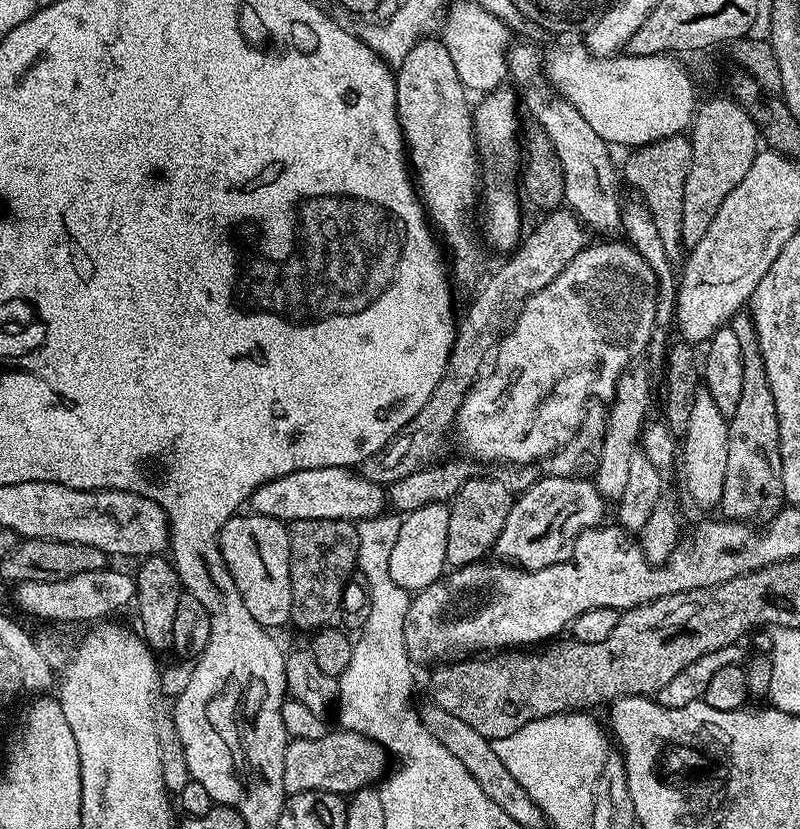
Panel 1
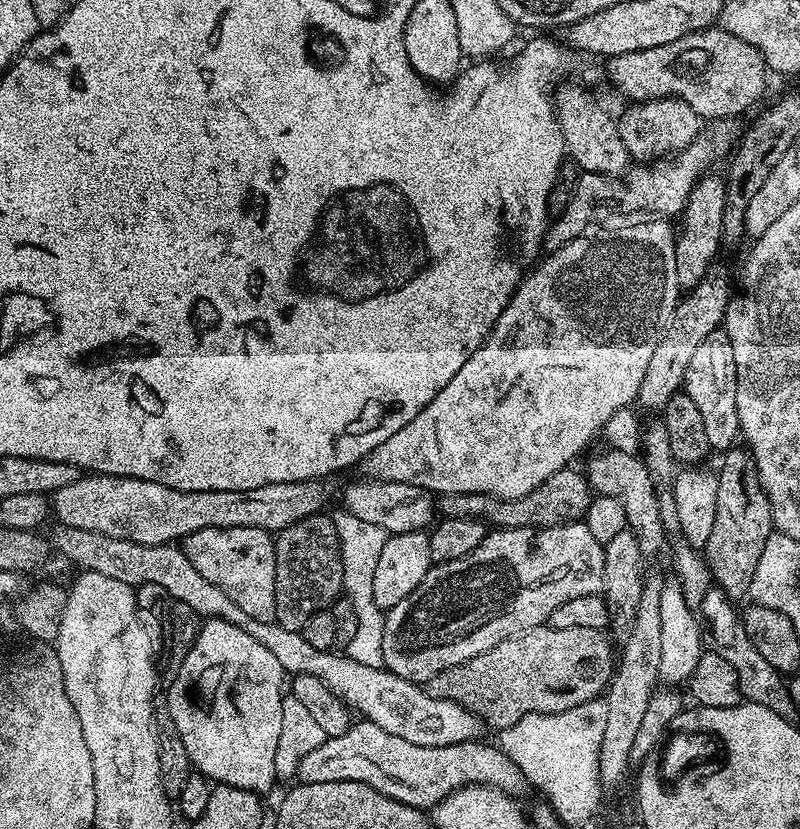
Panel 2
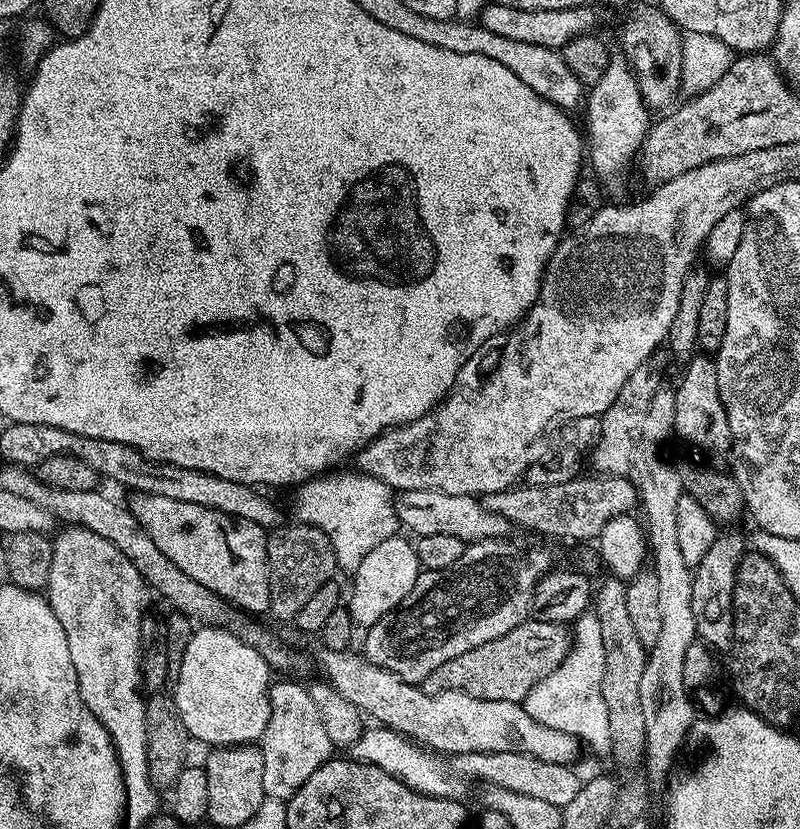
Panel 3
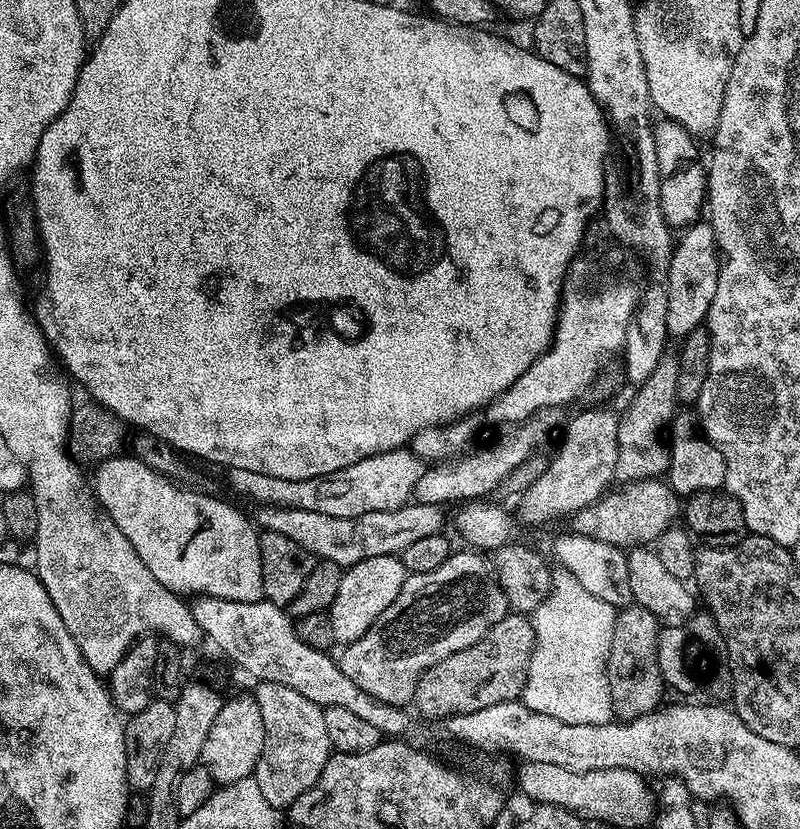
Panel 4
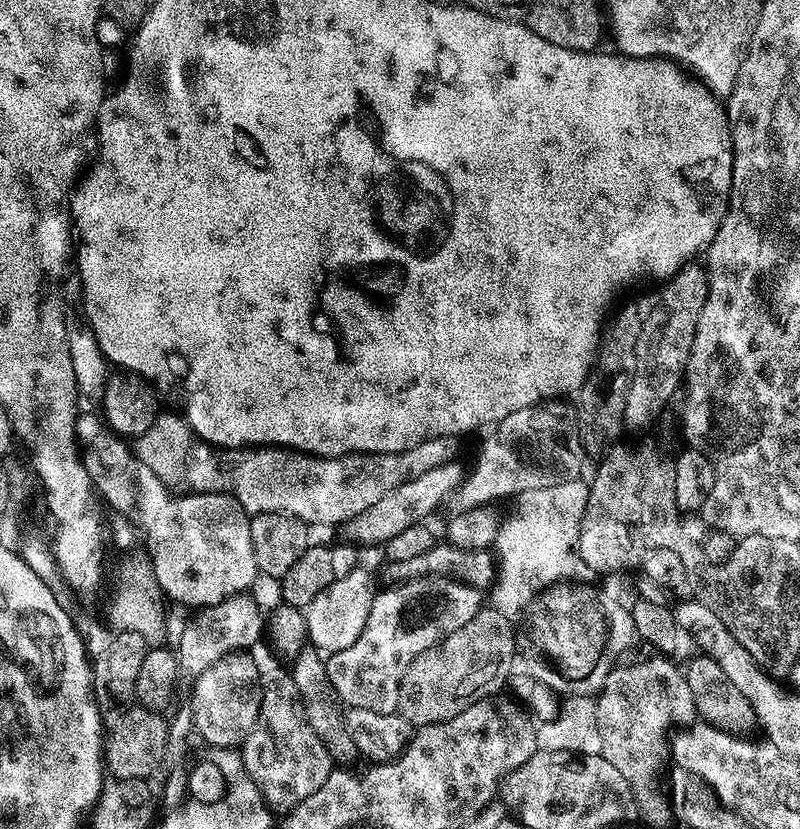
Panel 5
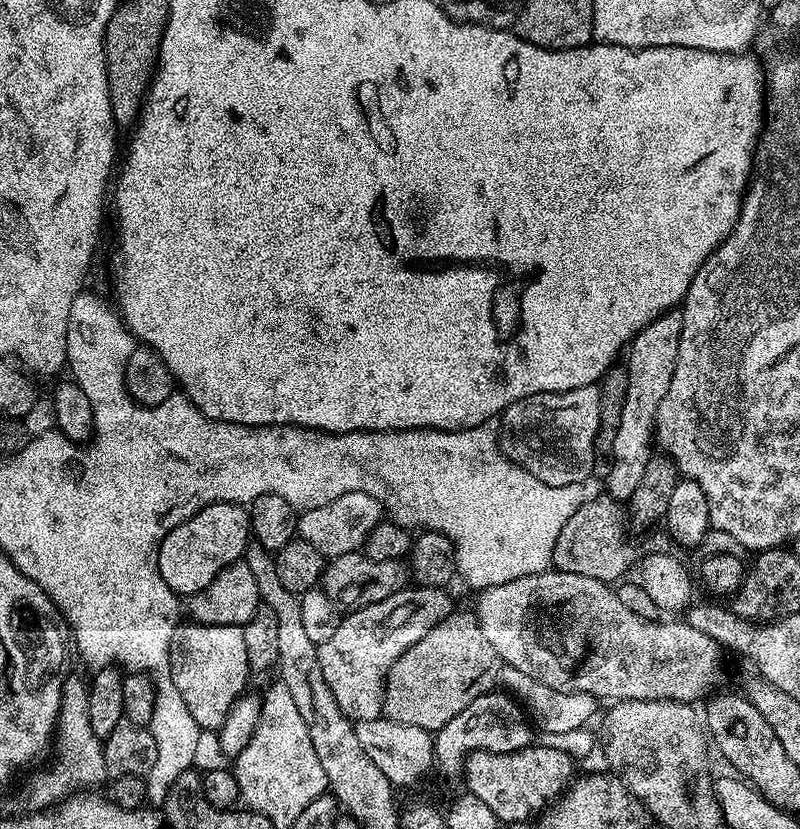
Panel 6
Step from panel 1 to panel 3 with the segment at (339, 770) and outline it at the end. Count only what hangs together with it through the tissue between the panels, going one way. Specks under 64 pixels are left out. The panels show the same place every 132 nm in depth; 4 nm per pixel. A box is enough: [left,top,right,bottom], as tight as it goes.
[350,726,582,810]

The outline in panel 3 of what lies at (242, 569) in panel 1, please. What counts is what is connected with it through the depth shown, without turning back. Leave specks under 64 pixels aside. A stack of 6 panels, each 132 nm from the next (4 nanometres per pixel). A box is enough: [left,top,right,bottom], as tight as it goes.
[130,492,270,612]

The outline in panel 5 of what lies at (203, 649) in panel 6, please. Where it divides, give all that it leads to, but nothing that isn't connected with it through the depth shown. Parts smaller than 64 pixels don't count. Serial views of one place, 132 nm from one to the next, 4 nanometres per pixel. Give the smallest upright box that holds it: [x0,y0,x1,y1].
[192,651,261,748]

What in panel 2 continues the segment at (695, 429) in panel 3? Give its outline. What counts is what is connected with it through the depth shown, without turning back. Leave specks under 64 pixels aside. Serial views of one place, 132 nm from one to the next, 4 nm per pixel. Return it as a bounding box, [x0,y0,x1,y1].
[682,330,740,450]

